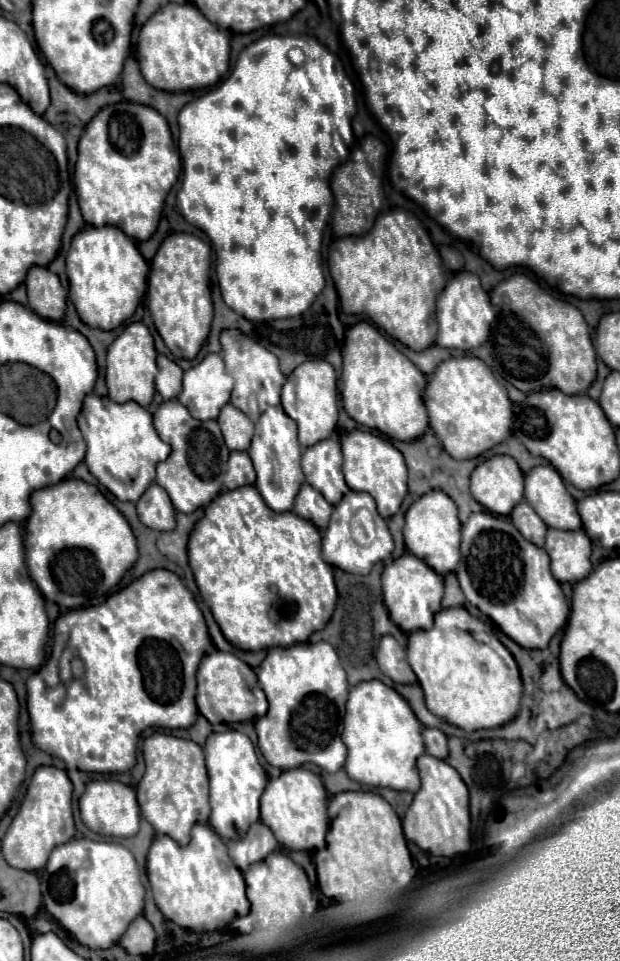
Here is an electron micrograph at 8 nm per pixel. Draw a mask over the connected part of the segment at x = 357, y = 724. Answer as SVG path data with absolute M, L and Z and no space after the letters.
M380 680L352 686L346 700L342 732L342 740L348 748L344 764L346 774L360 784L416 792L420 788L416 760L425 752L422 729L408 702L394 688L382 684Z

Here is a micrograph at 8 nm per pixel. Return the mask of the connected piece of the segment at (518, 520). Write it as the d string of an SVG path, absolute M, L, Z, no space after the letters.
M528 502L516 504L516 508L510 514L510 520L512 524L516 524L516 528L526 540L530 540L536 546L544 546L544 536L548 526L542 522L542 518L534 512L534 508Z

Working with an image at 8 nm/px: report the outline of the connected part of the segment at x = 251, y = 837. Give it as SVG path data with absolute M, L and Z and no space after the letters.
M262 822L252 824L252 828L248 830L248 834L244 838L228 842L230 858L242 872L246 872L250 864L264 860L276 848L278 848L278 842L276 842L272 830L268 826L264 826Z

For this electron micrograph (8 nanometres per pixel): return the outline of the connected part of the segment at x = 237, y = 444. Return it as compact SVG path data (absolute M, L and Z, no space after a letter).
M226 404L220 410L218 424L222 430L224 442L228 444L230 450L248 450L248 444L254 434L254 424L244 412L234 408L232 404Z

